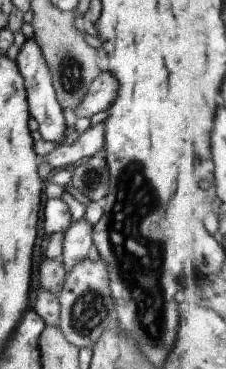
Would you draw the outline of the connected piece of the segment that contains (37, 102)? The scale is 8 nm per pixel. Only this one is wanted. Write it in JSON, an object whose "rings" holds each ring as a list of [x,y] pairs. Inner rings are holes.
{"rings":[[[34,36],[26,40],[21,47],[18,57],[16,57],[16,67],[18,67],[18,71],[22,75],[22,81],[24,81],[24,87],[26,87],[26,99],[30,116],[38,122],[38,129],[43,140],[61,146],[64,144],[64,139],[66,139],[65,131],[68,129],[68,125],[66,125],[64,119],[63,108],[58,104],[55,95],[50,69],[48,69],[46,61],[40,53],[40,45],[38,45],[38,41],[34,39]]]}

